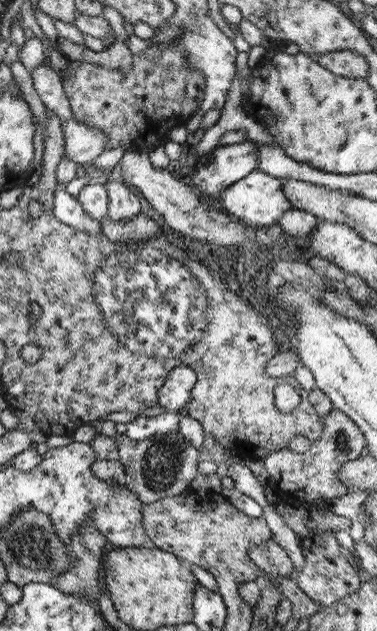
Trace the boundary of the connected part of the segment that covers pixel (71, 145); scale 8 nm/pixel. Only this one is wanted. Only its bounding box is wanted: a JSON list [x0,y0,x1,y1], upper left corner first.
[61,120,106,166]

